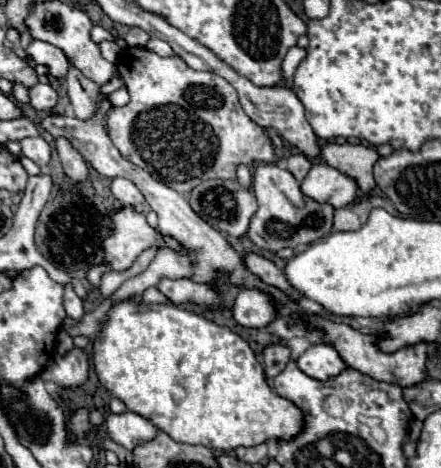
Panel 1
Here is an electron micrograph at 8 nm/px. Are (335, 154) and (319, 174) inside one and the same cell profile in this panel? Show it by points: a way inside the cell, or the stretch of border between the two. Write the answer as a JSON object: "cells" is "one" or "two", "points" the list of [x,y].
{"cells":"two","points":[[319,160],[341,171],[344,175],[353,177],[358,184],[359,193]]}

